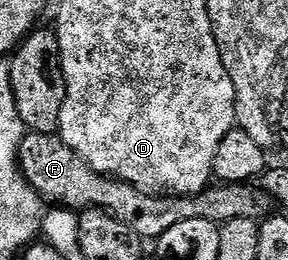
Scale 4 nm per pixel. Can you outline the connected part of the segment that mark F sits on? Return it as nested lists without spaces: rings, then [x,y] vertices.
[[[27,134],[22,141],[22,148],[18,150],[18,166],[22,169],[23,177],[30,182],[30,187],[36,189],[43,200],[77,213],[91,209],[104,211],[131,227],[143,241],[157,241],[164,233],[168,233],[168,229],[172,229],[172,225],[180,225],[180,221],[203,219],[221,225],[233,219],[261,221],[269,219],[272,214],[270,195],[261,186],[250,183],[222,183],[211,185],[198,195],[170,193],[163,197],[134,187],[123,179],[101,175],[62,140],[61,134]]]

